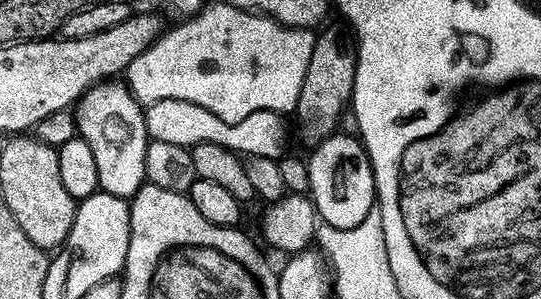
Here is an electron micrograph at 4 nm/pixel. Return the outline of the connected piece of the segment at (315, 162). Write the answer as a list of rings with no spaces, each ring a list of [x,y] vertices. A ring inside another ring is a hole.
[[[334,134],[327,137],[322,144],[316,145],[307,156],[309,169],[308,195],[316,215],[333,227],[349,228],[363,222],[368,212],[375,205],[377,187],[373,181],[373,167],[365,145],[353,134],[341,136]]]

